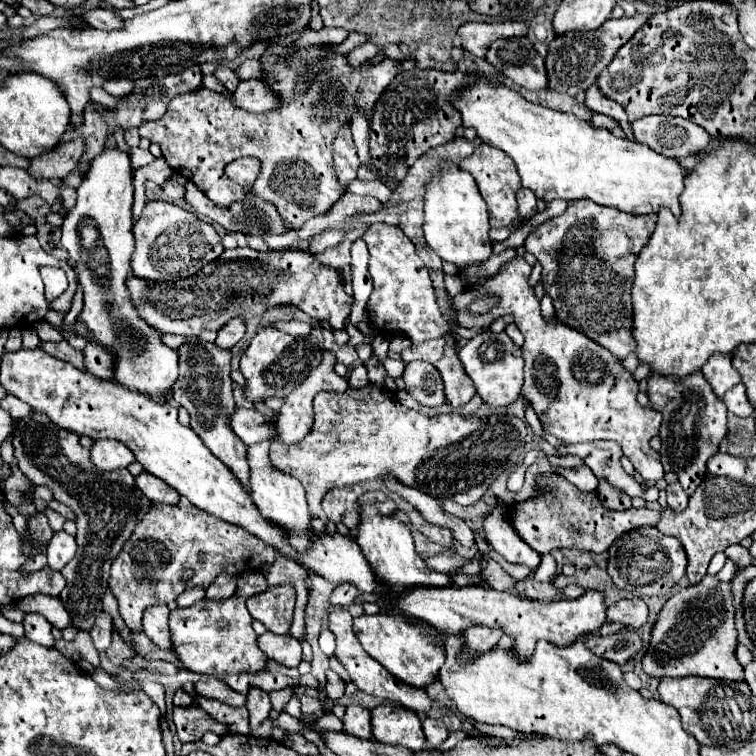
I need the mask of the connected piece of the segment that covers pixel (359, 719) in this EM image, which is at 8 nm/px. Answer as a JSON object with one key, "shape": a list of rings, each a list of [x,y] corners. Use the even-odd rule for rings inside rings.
{"shape":[[[347,705],[345,717],[343,717],[345,731],[359,737],[359,739],[371,739],[371,711],[361,705]]]}

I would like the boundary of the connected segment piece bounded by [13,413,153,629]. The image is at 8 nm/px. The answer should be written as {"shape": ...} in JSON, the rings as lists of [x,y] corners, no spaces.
{"shape":[[[33,413],[19,421],[13,447],[19,469],[27,479],[33,485],[49,485],[55,499],[71,507],[77,515],[77,553],[61,571],[67,585],[59,597],[71,613],[75,627],[91,629],[91,621],[95,621],[95,613],[99,613],[101,599],[107,591],[111,561],[153,503],[135,487],[135,477],[127,469],[103,471],[95,467],[89,449],[81,447],[79,435],[55,425],[43,413]]]}

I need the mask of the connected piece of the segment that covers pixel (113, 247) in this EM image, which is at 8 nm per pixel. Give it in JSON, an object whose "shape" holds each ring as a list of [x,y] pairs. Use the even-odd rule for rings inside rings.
{"shape":[[[105,147],[93,161],[89,171],[85,173],[79,189],[77,189],[77,205],[67,213],[61,229],[61,243],[69,251],[69,257],[77,261],[77,269],[83,283],[85,307],[79,313],[79,321],[87,325],[91,331],[89,341],[97,341],[99,345],[109,345],[109,349],[117,355],[115,377],[117,383],[135,389],[139,393],[149,393],[153,399],[163,401],[165,393],[171,391],[175,377],[179,373],[177,353],[161,343],[161,333],[155,333],[145,321],[139,321],[135,309],[131,309],[131,301],[127,301],[125,279],[131,273],[131,255],[133,255],[133,167],[131,157],[119,147]],[[93,225],[97,229],[97,243],[87,249],[83,245],[81,227]],[[89,265],[107,265],[107,275],[97,275]]]}

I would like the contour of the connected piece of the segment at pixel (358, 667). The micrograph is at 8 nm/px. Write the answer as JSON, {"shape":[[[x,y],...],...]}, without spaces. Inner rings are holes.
{"shape":[[[331,609],[331,613],[329,613],[329,629],[331,629],[331,633],[335,635],[336,639],[335,656],[340,663],[343,663],[343,667],[349,671],[351,681],[361,691],[365,691],[369,695],[375,695],[375,697],[381,697],[381,699],[397,701],[403,707],[407,707],[407,709],[411,709],[411,711],[415,711],[419,715],[425,715],[431,709],[431,699],[427,697],[427,693],[423,689],[403,685],[399,679],[391,677],[391,673],[387,673],[387,669],[383,669],[383,665],[379,665],[375,659],[371,659],[365,653],[365,649],[361,647],[361,643],[357,641],[355,633],[353,633],[353,617],[351,617],[351,613],[347,609]]]}

